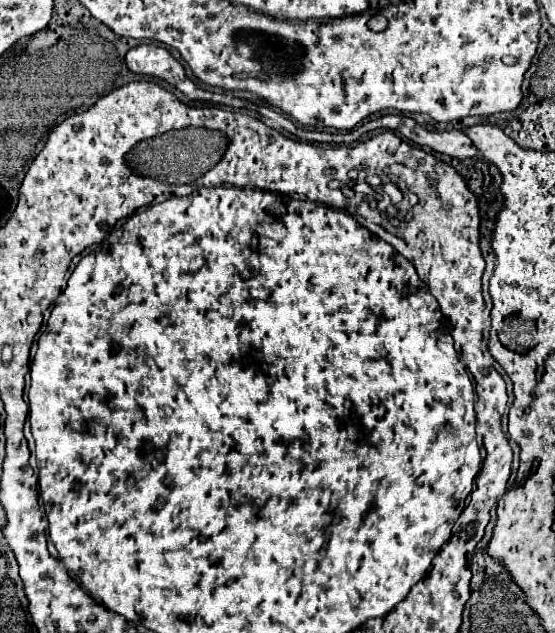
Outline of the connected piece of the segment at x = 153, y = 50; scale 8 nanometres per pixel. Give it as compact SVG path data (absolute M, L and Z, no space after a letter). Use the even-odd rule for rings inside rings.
M155 44L135 46L127 52L125 64L135 74L149 74L149 76L155 76L155 78L161 78L161 80L169 82L171 86L181 90L189 100L211 102L211 104L227 104L227 106L233 106L233 108L249 106L249 102L245 102L237 96L217 94L217 92L209 92L209 90L203 90L203 88L195 86L187 78L183 66L163 46L155 46Z

